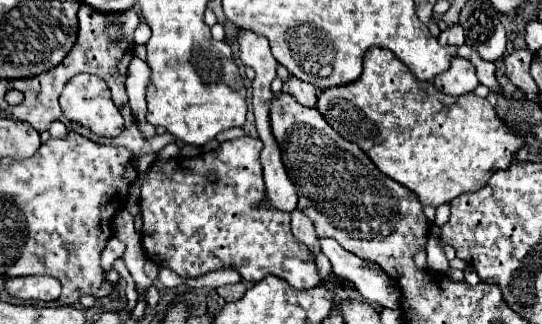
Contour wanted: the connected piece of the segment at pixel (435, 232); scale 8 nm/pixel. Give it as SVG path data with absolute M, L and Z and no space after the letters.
M433 226L431 228L431 240L427 242L427 268L433 272L439 272L439 274L445 274L449 270L449 260L445 258L445 252L439 246L439 242L441 242L439 228Z

